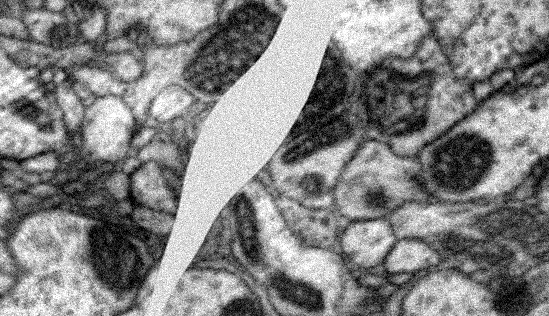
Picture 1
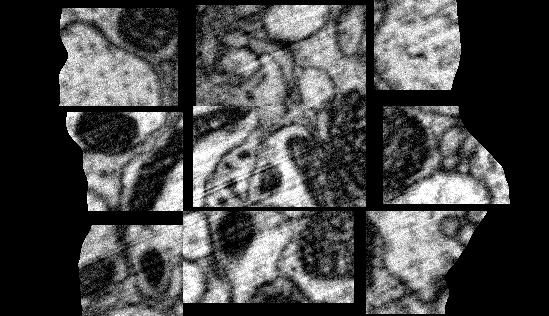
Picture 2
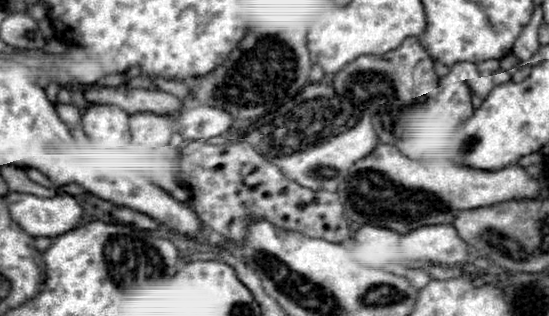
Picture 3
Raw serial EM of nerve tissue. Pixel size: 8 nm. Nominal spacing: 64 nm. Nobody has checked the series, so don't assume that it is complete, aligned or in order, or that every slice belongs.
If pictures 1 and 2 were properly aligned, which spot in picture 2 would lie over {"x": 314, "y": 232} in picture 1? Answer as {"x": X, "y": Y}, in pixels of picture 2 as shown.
{"x": 220, "y": 185}

